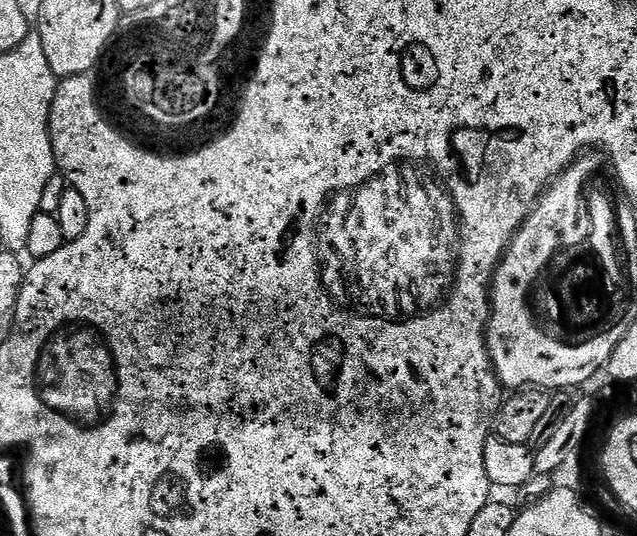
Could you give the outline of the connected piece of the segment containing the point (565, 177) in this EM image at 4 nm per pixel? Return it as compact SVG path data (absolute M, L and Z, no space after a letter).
M581 156L573 165L568 166L550 182L548 188L541 194L539 201L534 206L534 210L529 214L527 220L517 230L513 237L512 244L506 250L501 262L497 265L496 272L493 274L492 284L490 286L490 314L489 322L485 330L485 343L488 348L488 356L492 360L493 370L497 374L502 387L509 390L518 390L526 388L546 389L549 382L553 382L553 374L557 374L557 366L565 366L565 374L561 374L561 387L563 390L571 390L582 387L581 378L577 378L577 354L563 354L563 348L557 346L555 342L547 340L543 334L537 330L531 330L531 318L527 310L531 306L532 292L536 287L540 277L548 269L553 259L558 257L559 253L578 247L584 241L584 233L581 230L581 220L585 206L585 190L591 180L591 176L600 168L601 162L593 156Z

